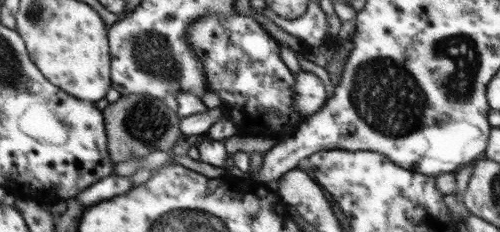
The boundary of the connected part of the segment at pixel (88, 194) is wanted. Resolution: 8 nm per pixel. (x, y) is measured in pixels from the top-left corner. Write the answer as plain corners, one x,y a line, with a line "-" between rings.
112,174
75,195
75,199
77,199
78,203
88,208
90,205
94,205
94,201
102,201
102,199
110,199
111,197
125,194
132,188
133,184
130,176

